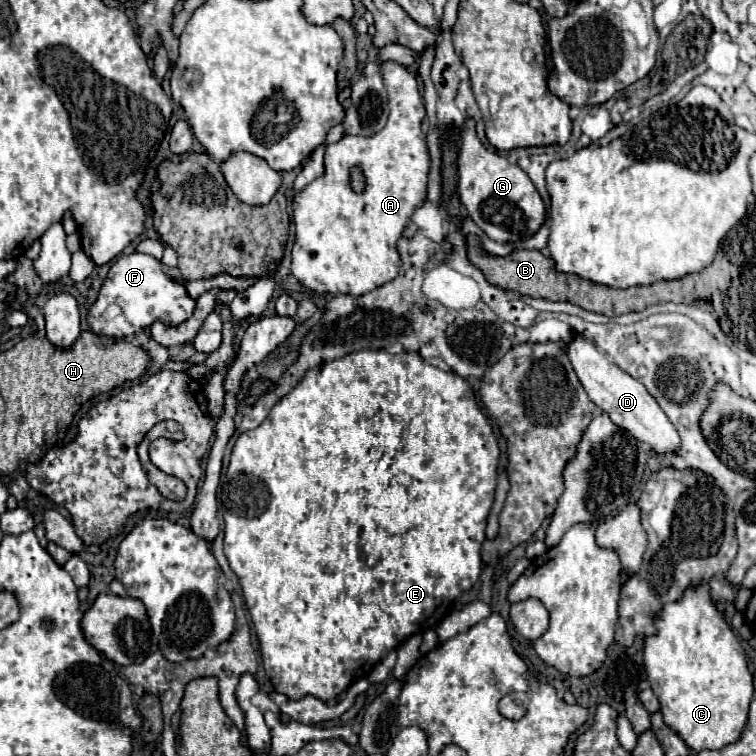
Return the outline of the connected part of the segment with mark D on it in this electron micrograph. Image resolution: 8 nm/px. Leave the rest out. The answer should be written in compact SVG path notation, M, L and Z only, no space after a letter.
M583 336L575 338L567 346L569 360L577 372L577 378L581 380L587 396L591 398L593 404L597 404L603 412L609 414L613 424L619 424L619 428L625 428L631 432L637 440L647 442L657 458L665 460L665 466L673 466L671 458L675 452L679 452L679 432L675 432L675 426L671 420L667 420L667 414L659 408L655 398L647 392L639 380L631 378L627 372L617 368L607 360L607 356L593 346L593 342L585 340Z

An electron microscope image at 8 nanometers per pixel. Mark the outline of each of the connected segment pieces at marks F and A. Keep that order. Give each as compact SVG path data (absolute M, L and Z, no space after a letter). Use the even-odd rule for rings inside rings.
M133 252L121 256L109 270L99 298L89 308L87 322L91 330L105 338L125 338L139 330L149 328L153 322L161 320L165 324L181 324L193 314L195 300L189 298L187 290L167 278L161 270L161 262L149 254Z
M385 62L381 66L383 82L389 92L389 120L381 132L369 138L357 138L345 134L339 142L329 144L325 152L325 172L315 178L301 194L293 198L293 266L291 274L309 290L319 294L367 294L385 282L393 280L399 272L401 260L395 244L403 228L411 222L411 212L427 198L427 174L429 152L423 144L421 122L425 118L423 98L415 76L401 64ZM359 166L365 176L365 190L355 192L351 186L351 168Z

